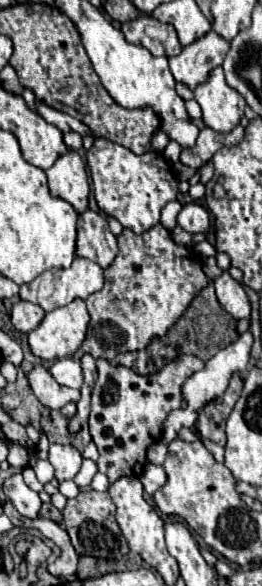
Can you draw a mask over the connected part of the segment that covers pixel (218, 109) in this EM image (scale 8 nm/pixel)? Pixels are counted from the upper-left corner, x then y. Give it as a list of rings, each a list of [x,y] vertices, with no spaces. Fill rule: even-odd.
[[[220,67],[210,73],[206,83],[194,89],[194,99],[202,107],[204,123],[218,133],[230,133],[244,117],[246,101],[238,91],[226,85]]]

